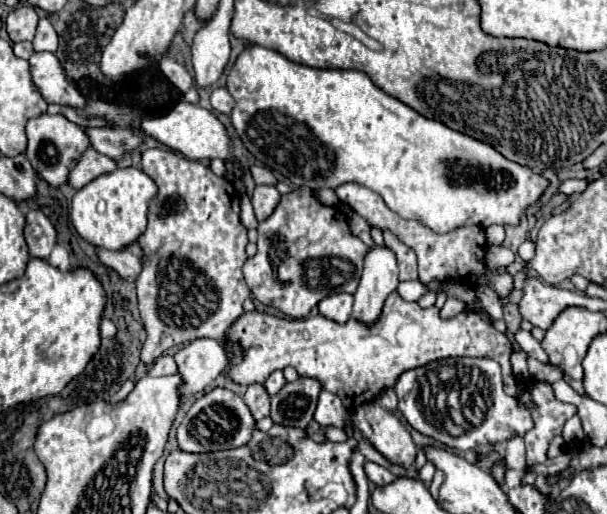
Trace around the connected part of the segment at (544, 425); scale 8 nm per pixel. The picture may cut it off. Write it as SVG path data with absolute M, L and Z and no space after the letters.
M537 381L531 387L531 395L535 399L535 407L529 409L535 421L535 427L525 435L527 447L527 465L539 465L547 461L547 447L555 435L561 435L561 429L569 417L577 411L569 403L561 403L553 397L553 389L549 383Z

